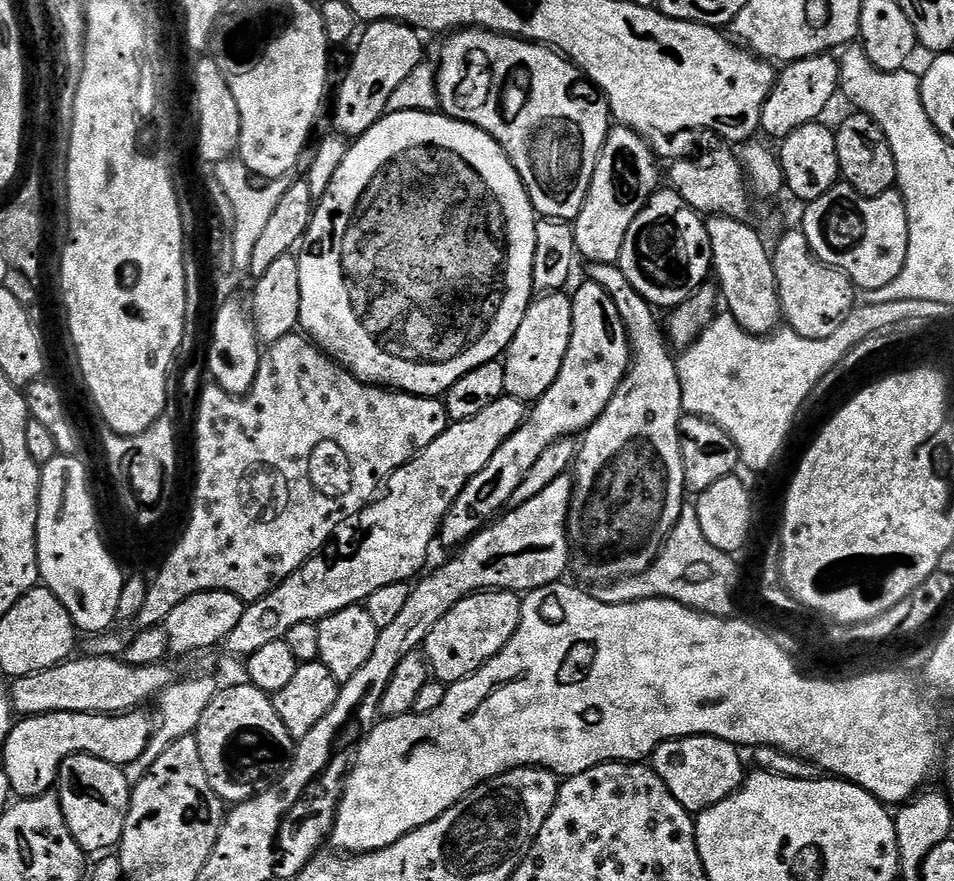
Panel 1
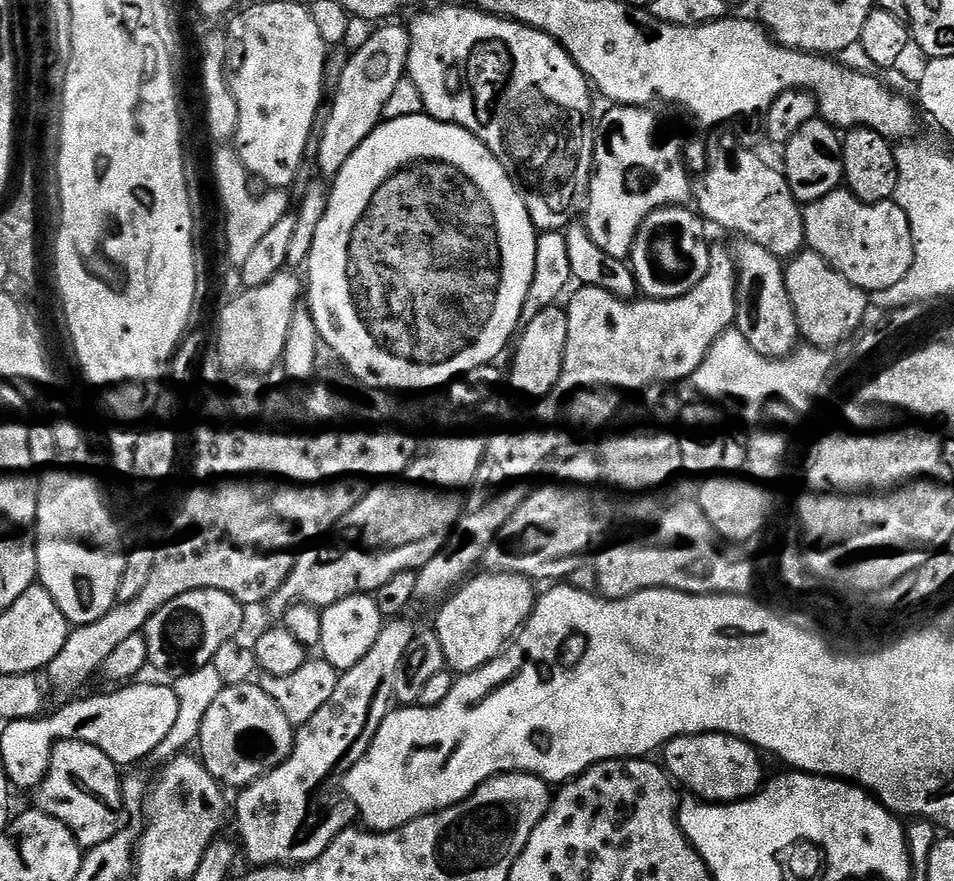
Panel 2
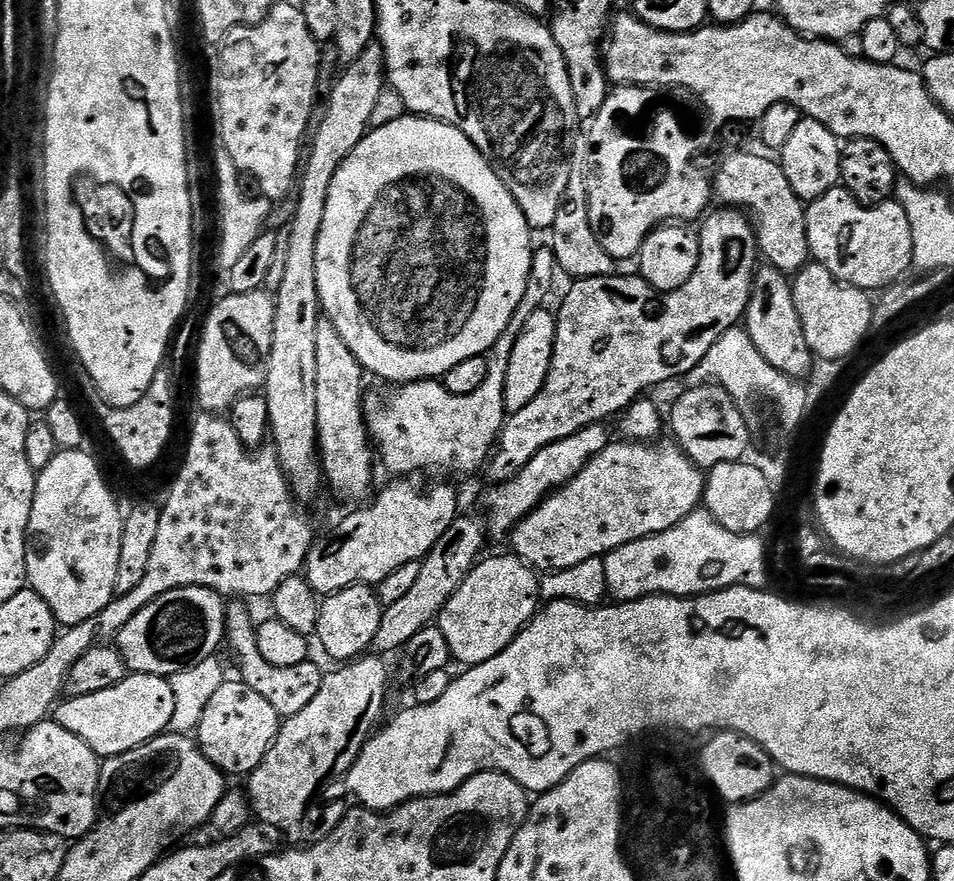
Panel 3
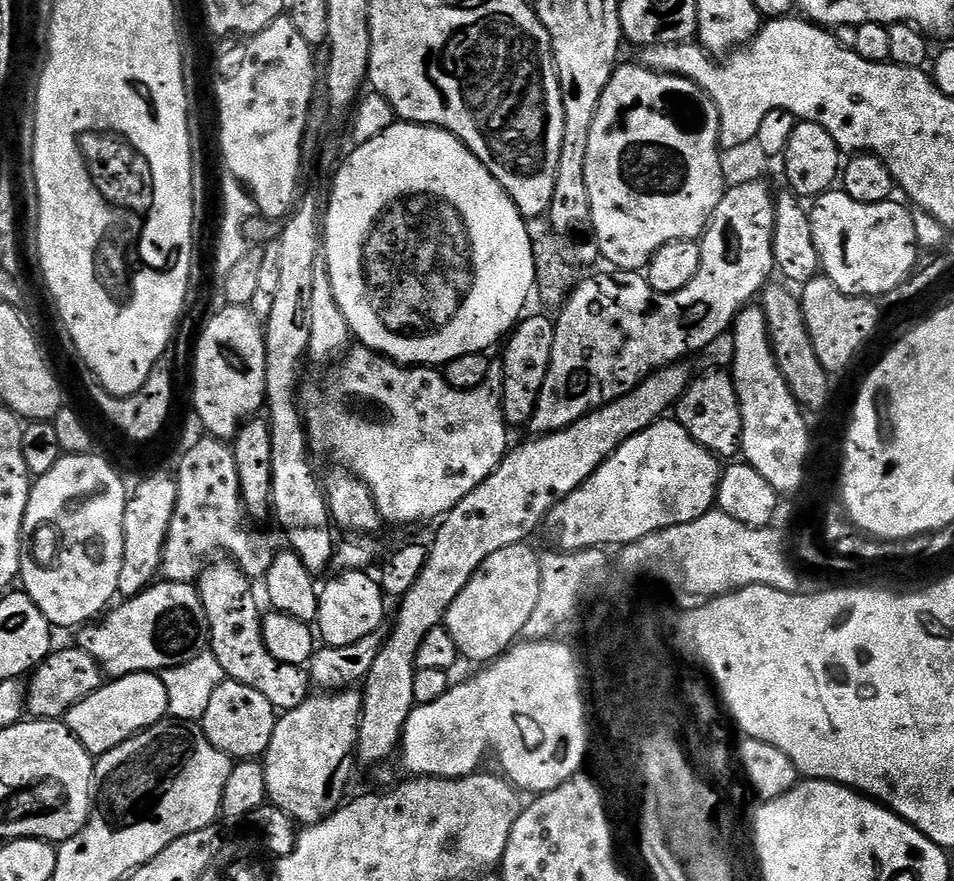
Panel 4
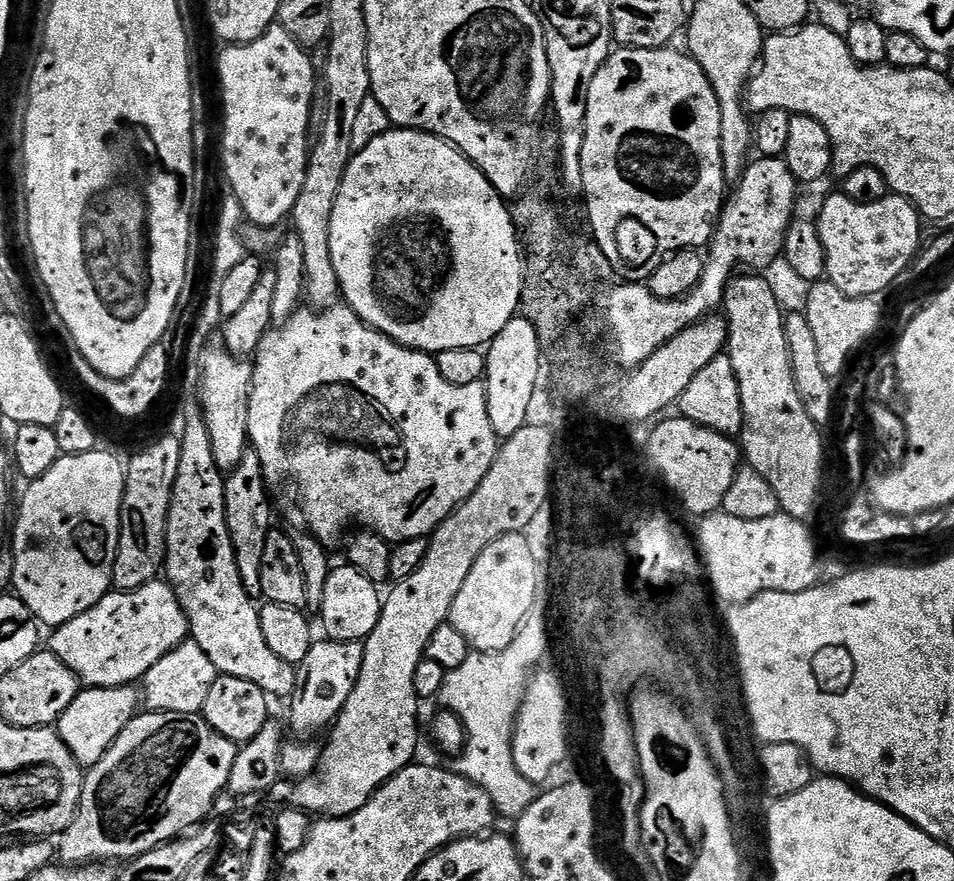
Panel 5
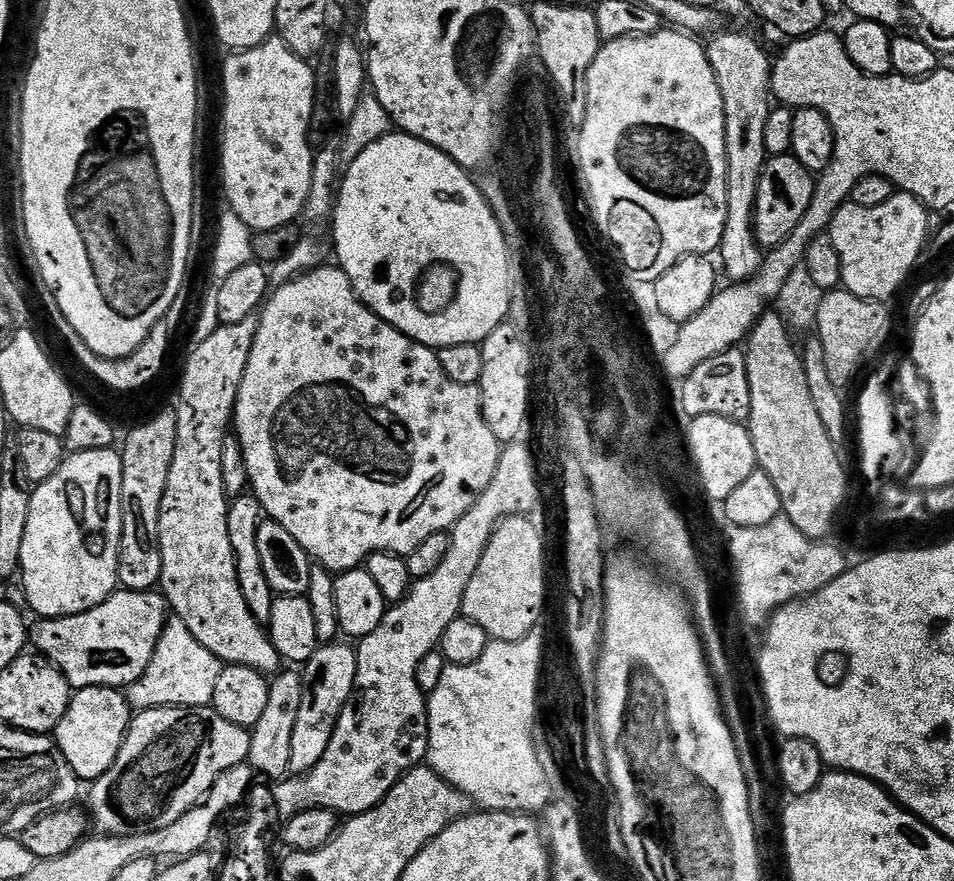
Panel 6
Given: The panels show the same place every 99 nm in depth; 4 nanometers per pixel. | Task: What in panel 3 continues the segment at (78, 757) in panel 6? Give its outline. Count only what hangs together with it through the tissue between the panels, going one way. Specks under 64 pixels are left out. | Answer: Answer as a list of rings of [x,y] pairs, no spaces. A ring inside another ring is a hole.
[[[132,672],[118,686],[98,690],[98,694],[68,696],[54,709],[56,723],[70,730],[70,734],[78,734],[101,758],[121,756],[161,736],[169,731],[174,714],[175,696],[170,680],[141,672]]]

